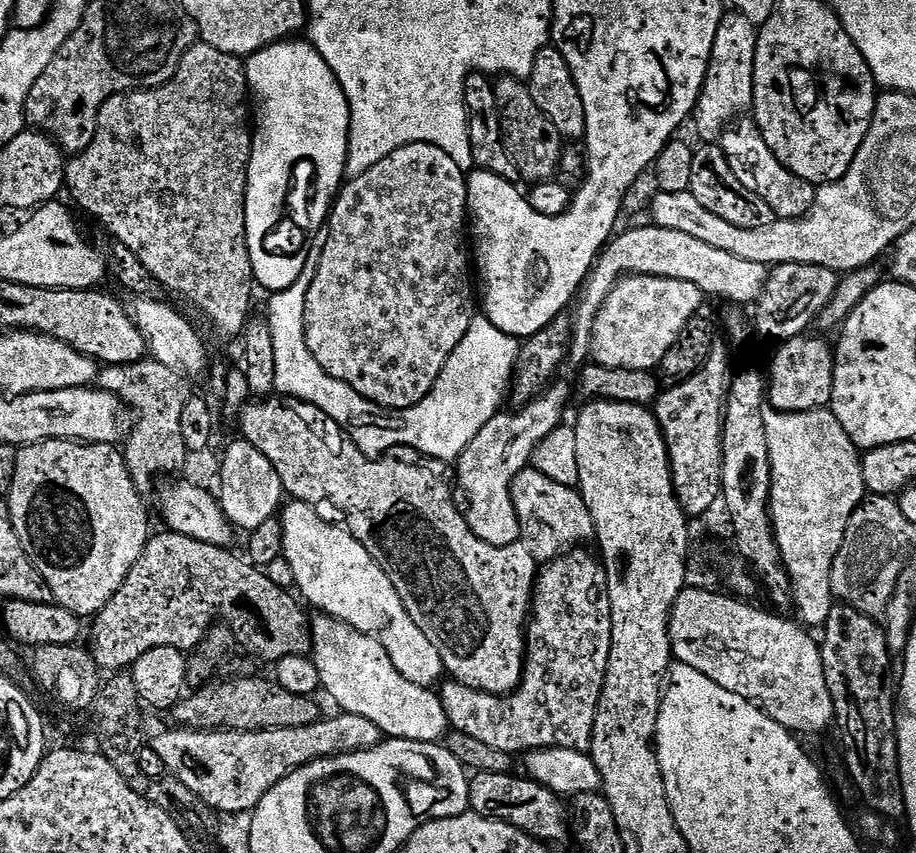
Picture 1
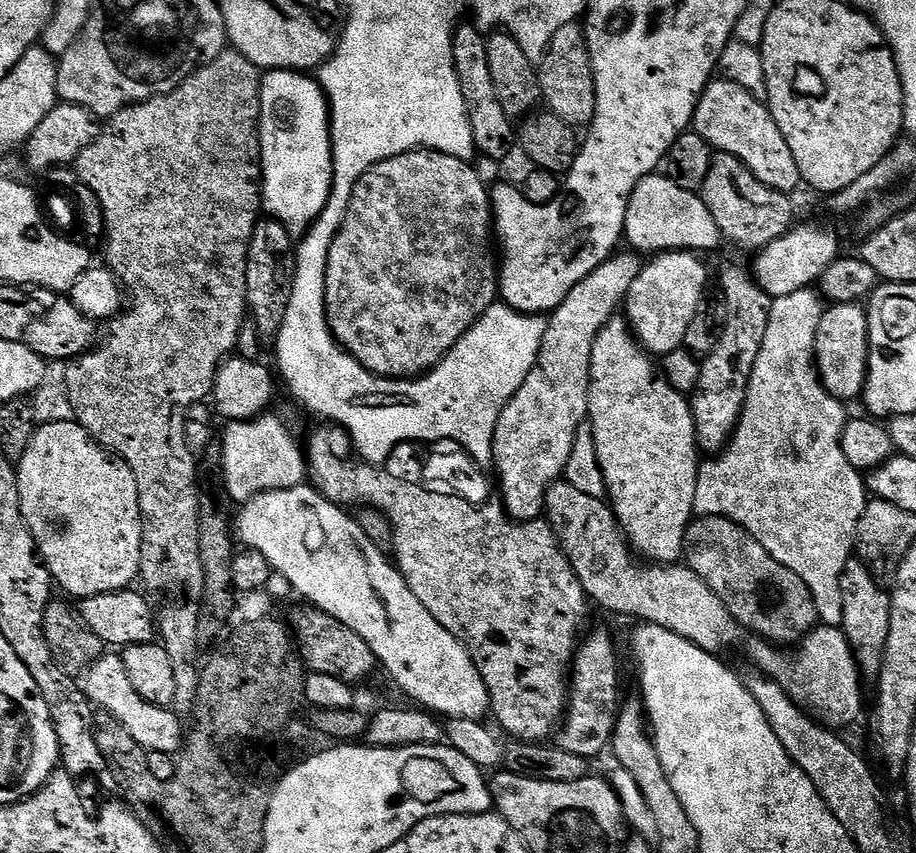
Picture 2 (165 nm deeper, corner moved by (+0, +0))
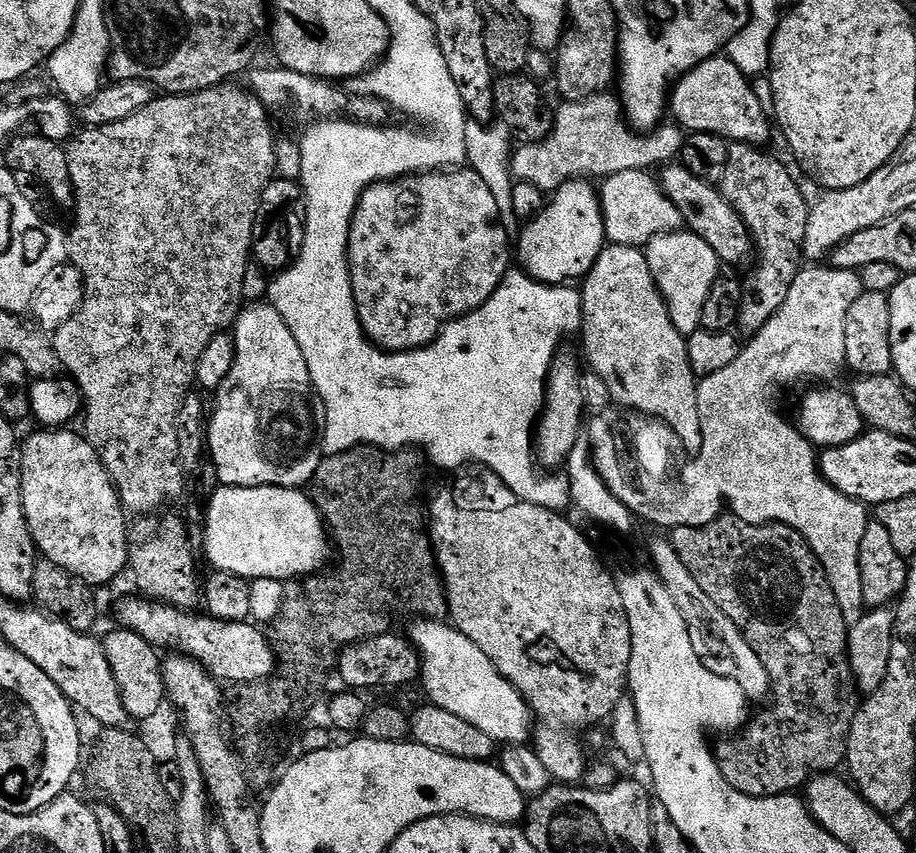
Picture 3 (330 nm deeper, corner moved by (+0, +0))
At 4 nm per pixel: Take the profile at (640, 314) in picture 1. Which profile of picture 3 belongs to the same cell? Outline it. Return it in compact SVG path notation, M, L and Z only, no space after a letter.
M687 230L654 238L646 245L646 251L654 282L658 286L661 298L666 302L674 326L685 338L701 331L702 306L706 306L710 286L714 286L714 278L720 273L720 257L714 254L714 250L706 241L698 238L698 234Z

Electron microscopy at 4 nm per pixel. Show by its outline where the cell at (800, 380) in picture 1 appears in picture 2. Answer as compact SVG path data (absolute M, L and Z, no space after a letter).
M859 303L834 304L824 309L824 317L816 335L816 370L820 381L834 398L845 402L859 401L864 395L864 380L868 376L868 313Z

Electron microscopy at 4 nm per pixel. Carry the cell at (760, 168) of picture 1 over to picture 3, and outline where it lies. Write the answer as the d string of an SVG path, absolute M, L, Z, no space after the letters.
M727 55L711 56L675 81L670 93L671 115L672 112L676 115L675 123L688 134L709 132L723 136L729 142L767 145L772 132L774 136L774 128L770 116L763 112L762 105L758 102L752 83Z

